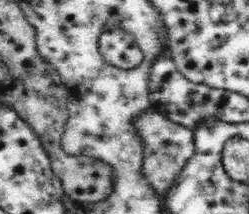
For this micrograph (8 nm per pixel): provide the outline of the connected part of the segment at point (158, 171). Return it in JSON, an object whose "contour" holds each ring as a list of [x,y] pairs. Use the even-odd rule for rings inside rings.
{"contour":[[[147,108],[133,118],[133,127],[139,139],[143,139],[143,154],[141,154],[141,173],[149,181],[149,186],[157,194],[165,194],[181,172],[187,158],[193,156],[193,131],[185,125],[173,123],[168,117]]]}

